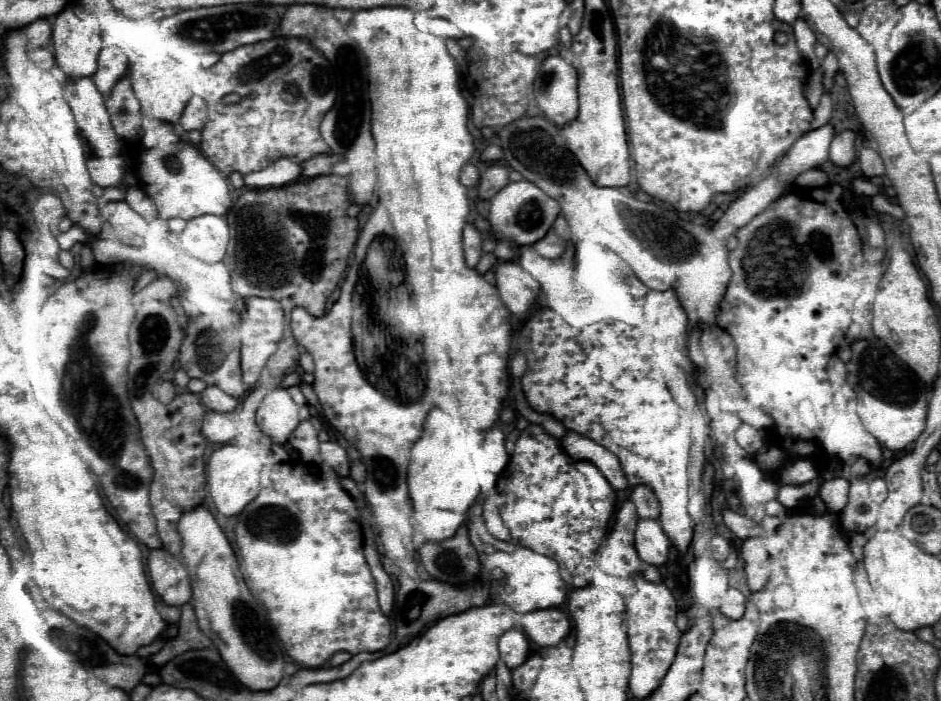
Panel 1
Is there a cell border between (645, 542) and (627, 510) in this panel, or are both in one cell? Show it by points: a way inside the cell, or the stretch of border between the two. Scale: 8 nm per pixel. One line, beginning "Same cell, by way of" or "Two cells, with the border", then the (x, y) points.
Two cells, with the border (639, 519), (635, 526), (635, 548), (638, 552), (638, 557), (644, 563), (649, 563), (650, 565), (659, 567)

